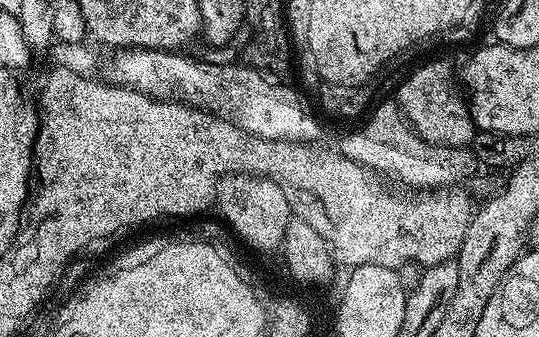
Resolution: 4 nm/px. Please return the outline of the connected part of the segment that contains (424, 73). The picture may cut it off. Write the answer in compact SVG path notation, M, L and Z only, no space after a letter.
M435 59L417 68L399 87L395 95L400 112L423 141L431 145L466 148L477 132L468 102L453 89L453 71L449 62Z

